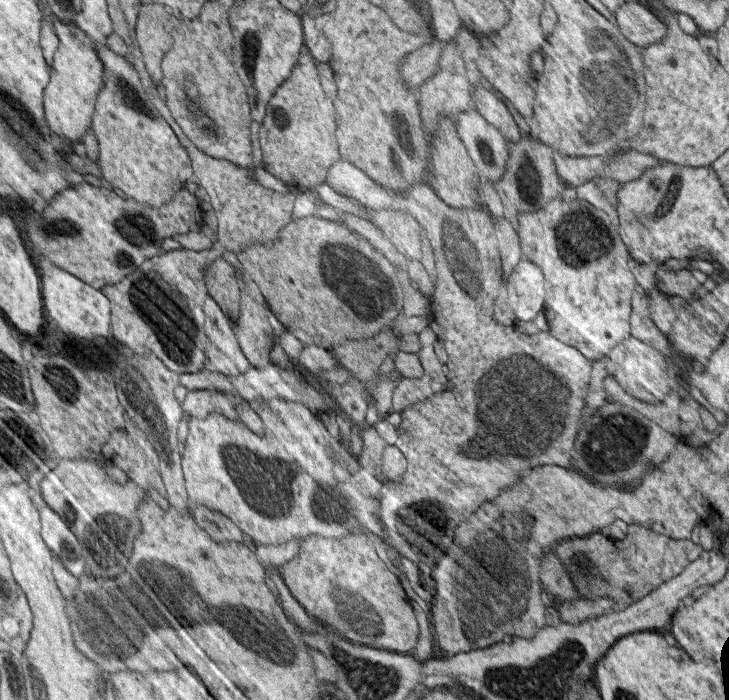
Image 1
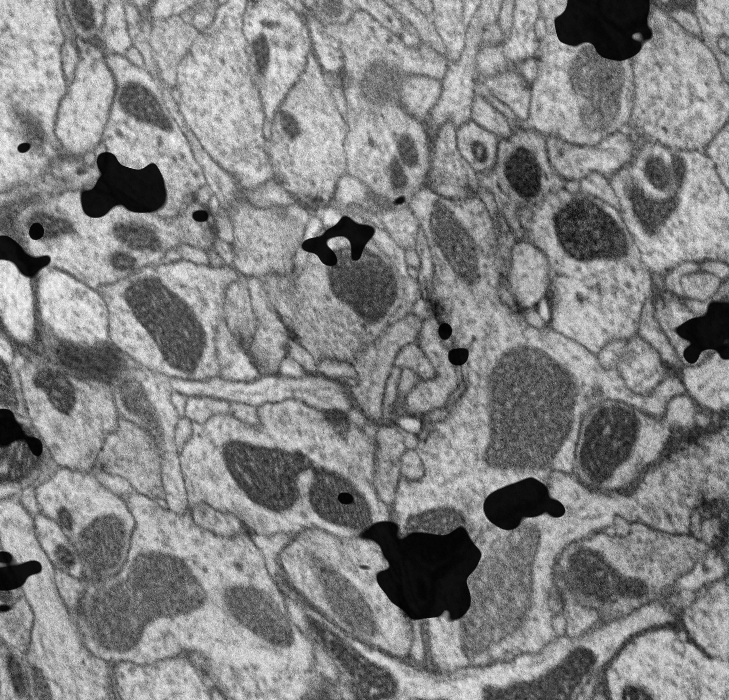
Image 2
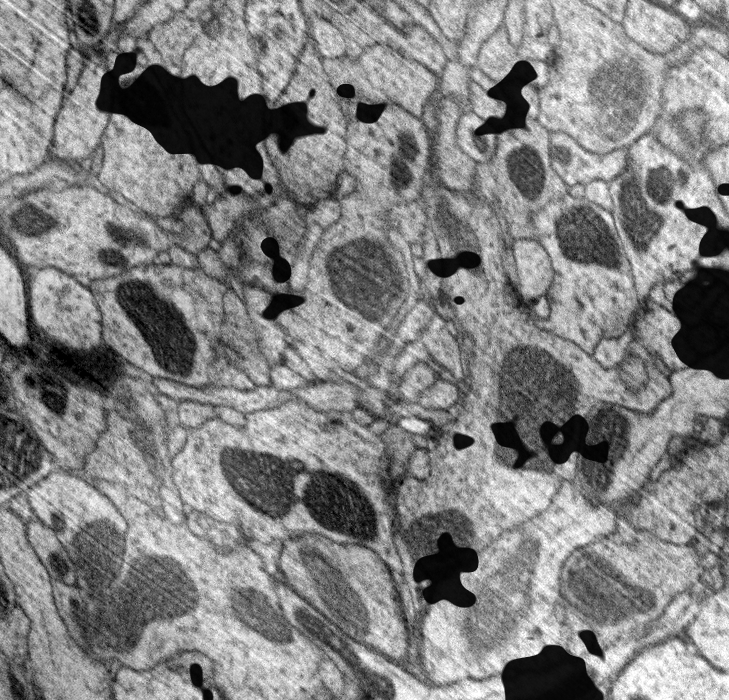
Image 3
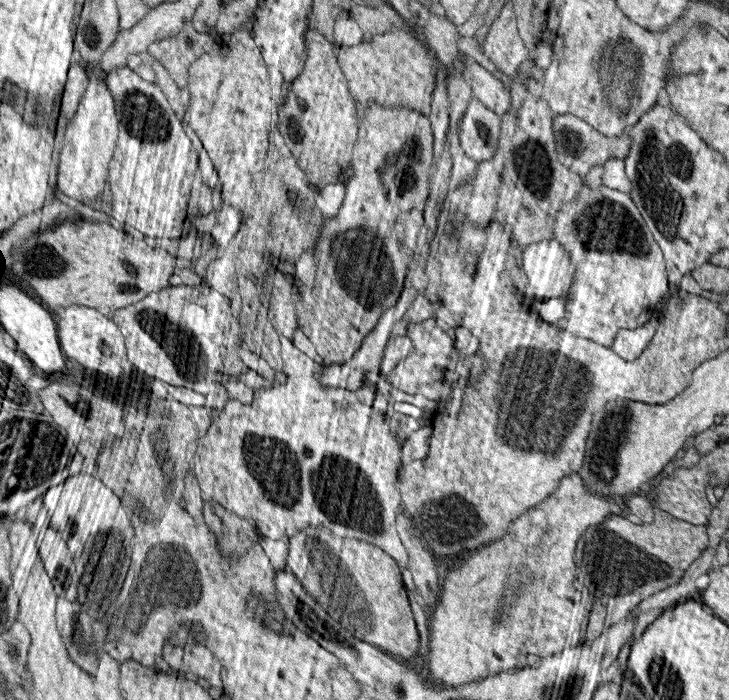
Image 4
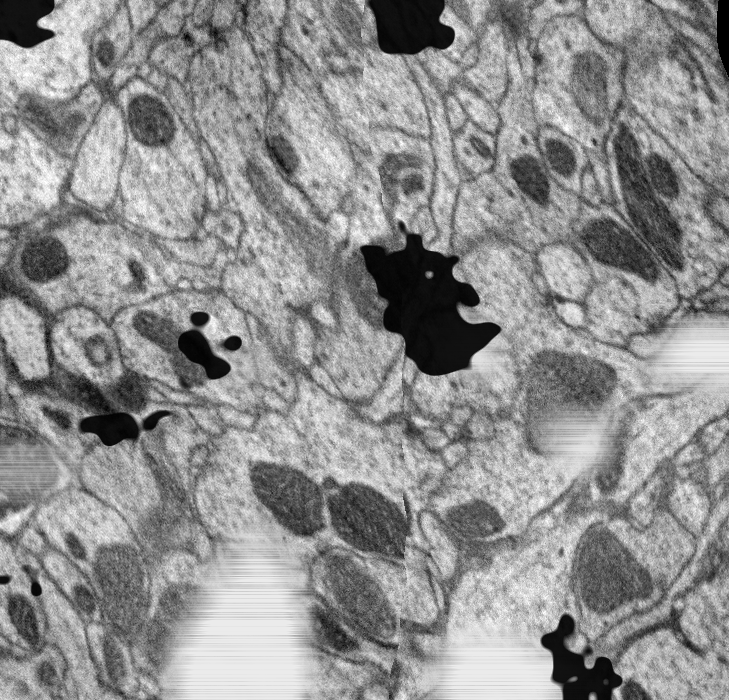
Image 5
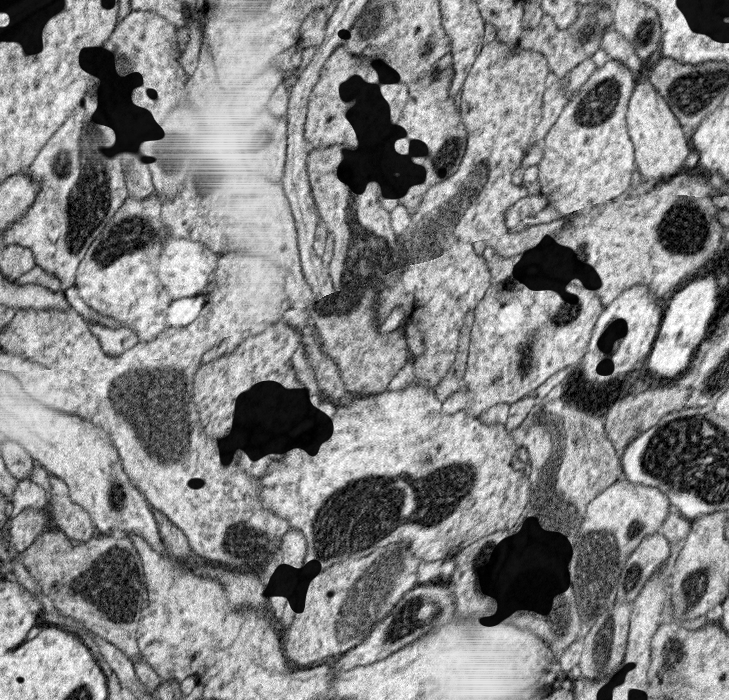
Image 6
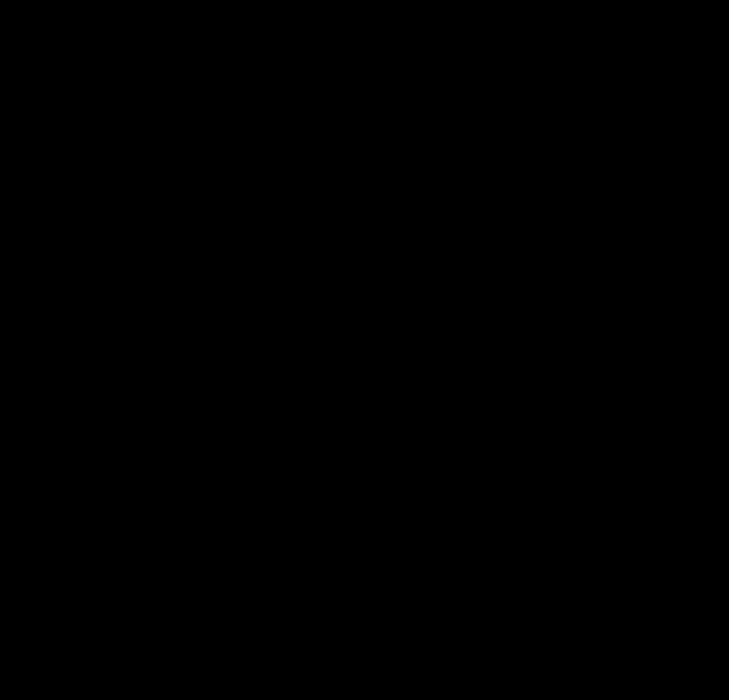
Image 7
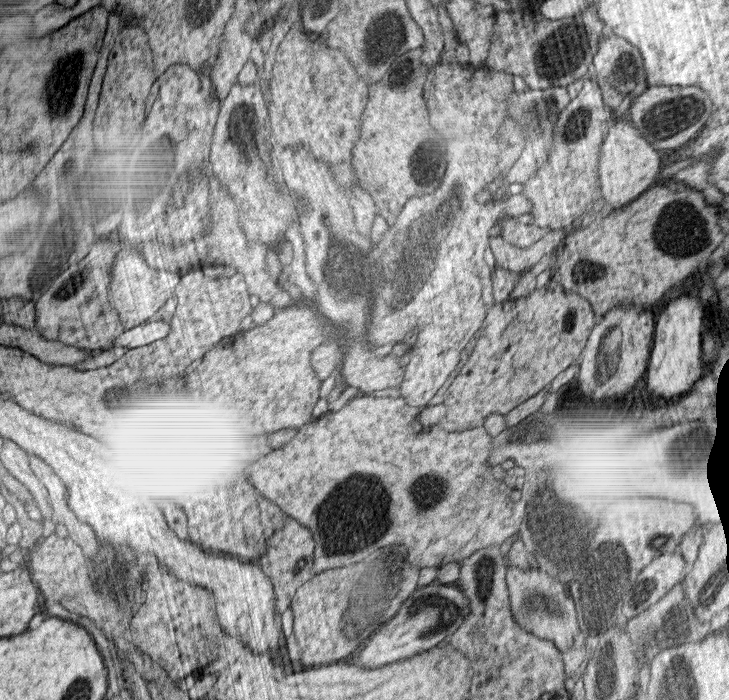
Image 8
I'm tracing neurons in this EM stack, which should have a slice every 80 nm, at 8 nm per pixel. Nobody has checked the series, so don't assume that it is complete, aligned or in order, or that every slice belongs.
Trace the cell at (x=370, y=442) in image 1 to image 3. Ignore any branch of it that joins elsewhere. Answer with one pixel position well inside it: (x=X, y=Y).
(x=403, y=444)

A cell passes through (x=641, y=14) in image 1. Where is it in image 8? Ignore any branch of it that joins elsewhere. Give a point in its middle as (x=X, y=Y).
(x=23, y=107)

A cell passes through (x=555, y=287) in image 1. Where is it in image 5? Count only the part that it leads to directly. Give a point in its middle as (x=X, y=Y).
(x=635, y=290)

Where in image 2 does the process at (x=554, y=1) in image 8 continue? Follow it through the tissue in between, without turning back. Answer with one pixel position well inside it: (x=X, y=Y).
(x=116, y=39)

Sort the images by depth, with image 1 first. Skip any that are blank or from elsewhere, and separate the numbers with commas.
1, 2, 3, 4, 5, 6, 8

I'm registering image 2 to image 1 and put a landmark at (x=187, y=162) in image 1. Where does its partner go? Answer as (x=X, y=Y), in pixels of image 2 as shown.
(x=195, y=170)

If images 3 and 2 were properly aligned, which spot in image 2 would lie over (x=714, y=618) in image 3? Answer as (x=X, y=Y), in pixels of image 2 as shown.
(x=710, y=606)

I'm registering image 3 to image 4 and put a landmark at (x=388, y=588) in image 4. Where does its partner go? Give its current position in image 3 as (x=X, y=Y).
(x=385, y=593)

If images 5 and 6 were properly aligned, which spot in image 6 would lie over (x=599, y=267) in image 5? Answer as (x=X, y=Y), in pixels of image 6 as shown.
(x=158, y=255)

